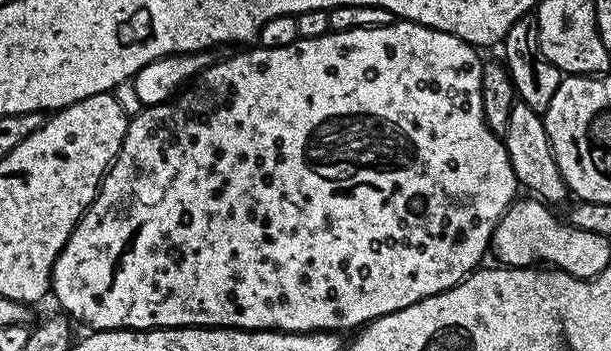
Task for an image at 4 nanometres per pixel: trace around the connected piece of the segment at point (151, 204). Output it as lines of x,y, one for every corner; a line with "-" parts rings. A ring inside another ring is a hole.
396,21
396,22
393,22
393,23
390,23
390,24
389,24
389,25
385,25
385,26
384,26
384,27
358,27
358,28
357,28
357,29
353,29
353,30
352,30
352,31
331,31
331,32
330,32
330,33
328,33
328,34
325,34
325,35
322,35
322,36
321,36
321,37
313,37
313,38
312,38
312,39
300,39
300,38
298,38
298,39
295,39
295,40
294,40
294,41
292,41
292,43
290,43
290,44
289,44
289,45
281,45
281,49
269,49
269,48
268,48
268,47
260,47
260,46
258,46
258,45
255,45
255,46
252,46
252,47
253,47
253,49
252,49
252,51
243,51
243,52
241,52
241,53
240,53
240,55
231,55
231,56
229,56
229,57
228,57
228,59
223,59
223,60
221,60
221,61
220,61
220,63
219,63
219,60
218,60
218,61
215,61
215,62
212,62
212,64
211,64
211,66
210,66
210,67
206,67
206,68
205,68
205,69
204,69
204,71
200,71
200,72
199,72
199,74
198,74
198,75
196,75
196,76
195,76
195,78
194,78
194,80
193,80
193,82
192,82
192,83
191,83
191,84
190,84
190,86
188,86
188,87
187,87
187,88
186,88
186,89
183,89
183,90
180,90
180,91
179,91
179,92
178,92
178,94
176,94
176,95
175,95
175,96
174,96
174,97
172,97
172,98
170,98
170,99
168,99
168,100
167,100
167,102
165,102
165,103
158,103
158,104
157,104
157,105
153,105
153,106
152,106
152,107
144,107
144,108
143,108
143,110
142,110
142,111
140,111
140,112
139,112
139,114
138,114
138,115
136,115
136,116
134,116
134,118
132,118
132,119
131,119
131,120
130,120
130,122
128,122
128,124
127,124
127,132
126,132
126,133
125,133
125,137
124,137
124,138
123,138
123,144
122,144
122,145
121,145
121,149
120,149
120,150
119,150
119,153
118,153
118,155
116,155
116,157
115,157
115,162
114,162
114,163
112,163
112,164
111,164
111,166
110,166
110,167
108,167
108,168
107,168
107,174
106,174
106,175
104,175
104,177
103,177
103,182
102,182
102,183
100,183
100,185
99,185
99,192
98,192
98,193
97,193
97,194
96,194
96,195
95,195
95,199
94,199
94,201
92,201
92,203
91,203
91,205
90,205
90,207
88,207
88,209
87,209
87,212
86,212
86,213
85,213
85,214
83,214
83,215
82,215
82,216
81,216
81,217
80,217
80,219
79,219
79,224
77,224
77,225
76,225
76,227
75,227
75,228
74,228
74,229
73,229
73,233
72,233
72,234
71,234
71,236
70,236
70,237
69,237
69,241
68,241
68,242
67,242
67,243
66,243
66,245
65,245
65,246
63,246
63,248
62,248
62,249
61,249
61,253
60,253
60,254
59,254
59,256
58,256
58,257
57,257
57,261
56,261
56,262
55,262
55,264
54,264
54,265
53,265
53,269
52,269
52,270
51,270
51,291
52,291
52,292
53,292
53,299
54,299
54,295
55,295
55,299
56,299
56,301
57,301
57,302
59,302
59,303
60,303
60,305
61,305
61,306
63,306
63,307
64,307
64,308
63,308
63,307
60,307
60,308
62,308
62,310
63,310
63,311
64,311
64,312
66,312
66,314
67,314
67,315
68,315
68,316
70,316
70,318
71,318
71,319
72,319
72,320
75,320
75,321
76,321
76,319
80,319
80,321
81,321
81,322
83,322
83,323
84,323
84,325
85,325
85,326
87,326
87,329
94,329
94,330
96,330
96,331
122,331
122,330
124,330
124,329
126,329
126,330
128,330
128,331
153,331
153,330
156,330
156,329
162,329
162,328
164,328
164,327
233,327
233,328
236,328
236,329
238,329
238,330
241,330
241,331
292,331
292,332
293,332
293,333
294,333
294,334
295,334
295,335
306,335
306,334
308,334
308,333
310,333
310,332
312,332
312,331
333,331
333,332
336,332
336,333
347,333
347,330
349,330
349,329
350,329
350,327
355,327
355,328
354,328
354,329
359,329
359,328
362,328
362,327
363,327
363,326
364,326
364,325
366,325
366,324
368,324
368,323
372,323
372,322
373,322
373,320
375,320
375,319
380,319
380,318
381,318
381,316
383,316
383,315
388,315
388,314
389,314
389,313
393,313
393,312
394,312
394,311
400,311
400,310
401,310
401,309
405,309
405,308
406,308
406,307
408,307
408,306
409,306
409,305
413,305
413,304
414,304
414,303
416,303
416,302
417,302
417,301
421,301
421,300
422,300
422,299
424,299
424,298
425,298
425,297
433,297
433,296
434,296
434,295
436,295
436,294
437,294
437,293
441,293
441,292
442,292
442,291
447,291
447,290
449,290
449,288
450,288
450,287
452,287
452,286
453,286
453,285
457,285
457,284
458,284
458,283
459,283
459,282
460,282
460,281
462,281
462,279
465,279
465,278
467,278
467,276
468,276
468,275
470,275
470,274
471,274
471,272
472,272
472,271
474,271
474,270
476,270
476,268
478,268
478,267
479,267
479,266
480,266
480,264
482,264
482,263
483,263
483,262
484,262
484,259
483,259
483,254
485,254
485,253
486,253
486,254
488,254
488,251
489,251
489,248
490,248
490,246
491,246
491,234
493,234
493,232
495,232
495,226
496,226
496,225
497,225
497,221
498,221
498,220
499,220
499,219
500,219
500,218
501,218
501,217
502,217
502,216
503,216
503,215
504,215
504,213
506,213
506,212
507,212
507,208
508,208
508,207
510,207
510,206
511,206
511,204
512,204
512,203
514,203
514,202
515,202
515,200
516,200
516,198
517,198
517,180
516,180
516,177
515,177
515,174
514,174
514,173
513,173
513,165
512,165
512,164
511,164
511,162
510,162
510,161
509,161
509,153
508,153
508,152
507,152
507,146
506,146
506,145
504,145
504,144
503,144
503,141
502,141
502,138
500,138
500,136
497,136
497,135
495,135
495,134
493,134
493,132
492,132
492,131
491,131
491,130
490,130
490,129
489,129
489,125
488,125
488,124
487,124
487,122
485,122
485,121
484,121
484,119
483,119
483,110
482,110
482,109
481,109
481,89
482,89
482,88
483,88
483,82
482,82
482,81
481,81
481,73
482,73
482,72
483,72
483,64
484,64
484,60
483,60
483,59
482,59
482,58
480,58
480,59
479,59
479,55
480,55
480,52
479,52
479,51
478,51
478,50
476,50
476,48
474,48
474,47
472,47
472,46
471,46
471,44
469,44
469,43
466,43
466,42
465,42
465,41
461,41
461,37
457,37
457,36
456,36
456,35
450,35
450,34
449,34
449,33
445,33
445,32
444,32
444,31
438,31
438,30
437,30
437,29
436,29
436,27
426,27
426,26
425,26
425,25
421,25
421,24
420,24
420,23
409,23
409,22
406,22
406,21

